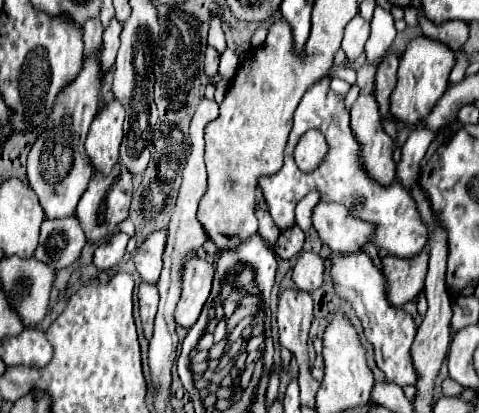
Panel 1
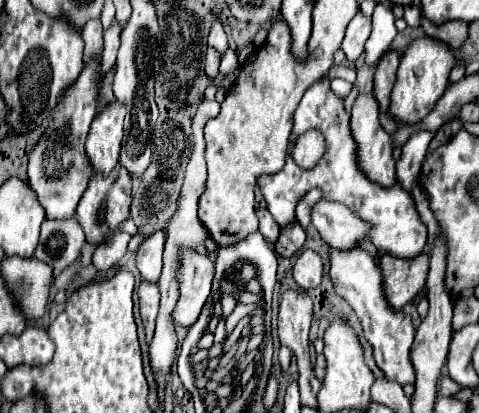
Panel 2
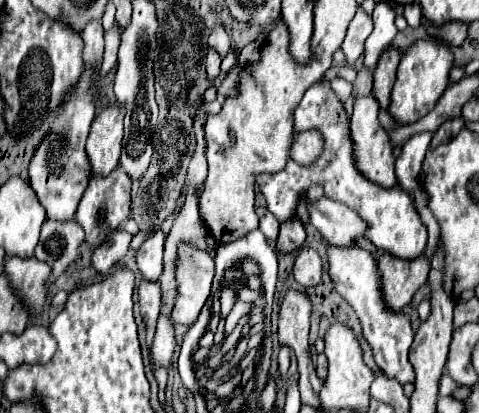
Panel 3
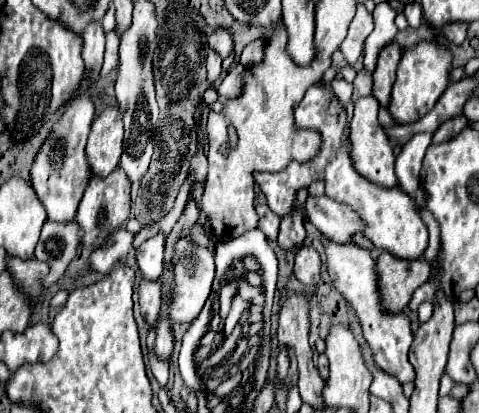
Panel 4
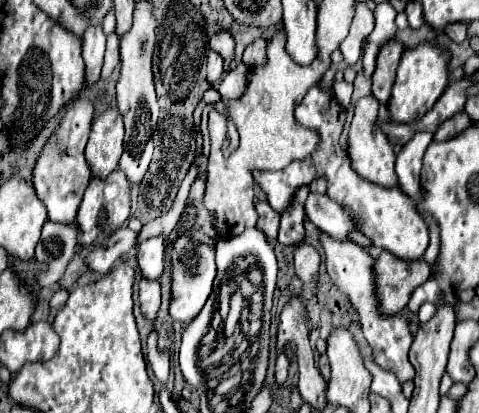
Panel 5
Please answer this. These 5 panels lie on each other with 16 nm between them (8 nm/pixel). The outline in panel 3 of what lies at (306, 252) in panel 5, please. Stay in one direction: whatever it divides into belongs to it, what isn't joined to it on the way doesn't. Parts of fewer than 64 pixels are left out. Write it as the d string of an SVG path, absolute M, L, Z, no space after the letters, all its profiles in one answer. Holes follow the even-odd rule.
M300 248L296 252L294 278L302 286L306 286L306 288L320 284L320 278L322 278L322 260L320 260L316 250L312 250L312 248Z

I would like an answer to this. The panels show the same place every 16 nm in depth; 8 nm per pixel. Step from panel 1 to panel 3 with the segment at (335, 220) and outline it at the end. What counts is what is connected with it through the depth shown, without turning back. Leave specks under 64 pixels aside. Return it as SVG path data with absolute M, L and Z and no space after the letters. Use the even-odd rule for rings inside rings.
M318 198L308 204L310 222L330 244L354 244L356 236L364 236L364 222L348 206L330 198Z

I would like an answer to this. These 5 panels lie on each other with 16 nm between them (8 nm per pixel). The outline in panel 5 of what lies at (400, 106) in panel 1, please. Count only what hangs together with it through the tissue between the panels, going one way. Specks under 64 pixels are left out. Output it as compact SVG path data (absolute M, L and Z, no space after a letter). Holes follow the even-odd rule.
M420 44L416 48L404 50L398 66L398 78L394 82L392 96L388 100L388 112L392 122L406 122L406 124L416 122L432 108L432 104L440 98L440 94L448 86L448 62L450 54L434 44Z

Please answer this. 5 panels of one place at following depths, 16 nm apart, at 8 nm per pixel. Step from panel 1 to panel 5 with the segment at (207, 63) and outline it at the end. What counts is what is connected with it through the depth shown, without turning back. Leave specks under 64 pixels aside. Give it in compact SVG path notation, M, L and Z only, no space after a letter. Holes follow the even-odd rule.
M210 50L210 54L208 54L208 82L216 84L222 74L224 74L224 58L218 52Z

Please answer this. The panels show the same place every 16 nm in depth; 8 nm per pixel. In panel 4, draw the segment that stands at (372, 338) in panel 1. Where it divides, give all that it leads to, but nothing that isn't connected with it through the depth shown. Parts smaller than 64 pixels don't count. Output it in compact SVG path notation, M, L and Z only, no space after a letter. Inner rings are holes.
M322 236L322 244L326 250L326 264L328 264L328 274L336 286L336 290L346 296L346 300L352 304L356 310L364 338L368 340L372 352L374 352L374 362L394 374L400 384L412 382L414 380L414 368L408 362L408 350L412 344L412 330L410 330L410 320L404 314L386 314L380 306L380 296L378 296L378 276L374 268L374 258L370 256L368 250L356 246L354 242L348 244L336 244Z

